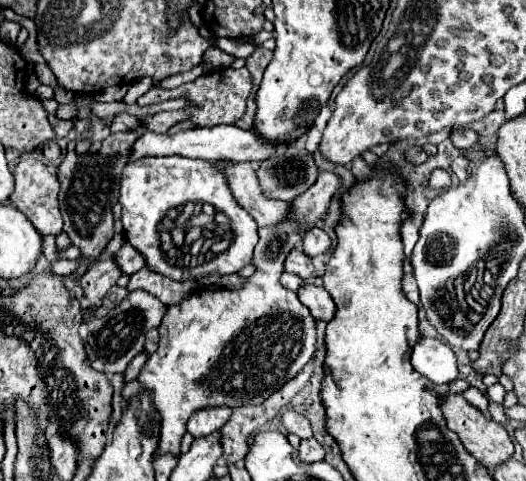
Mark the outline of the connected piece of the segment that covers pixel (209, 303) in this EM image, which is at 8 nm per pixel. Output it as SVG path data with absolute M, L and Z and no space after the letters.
M321 172L317 182L291 202L289 214L277 226L259 228L259 242L253 254L255 272L237 290L199 290L181 300L175 306L167 306L163 322L159 326L159 348L149 356L145 368L139 374L139 382L153 390L153 404L161 412L161 438L159 452L171 452L179 456L181 438L187 432L185 424L191 412L209 406L251 406L261 404L285 382L295 378L301 368L313 358L315 352L315 318L299 302L297 294L283 288L279 278L283 274L283 262L287 254L303 240L307 228L313 228L337 192L339 178L331 172Z

